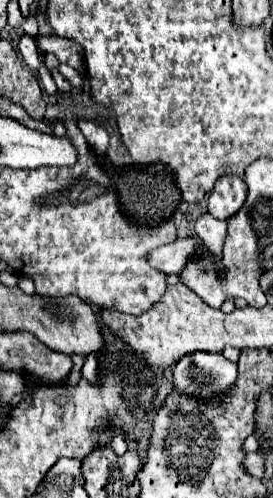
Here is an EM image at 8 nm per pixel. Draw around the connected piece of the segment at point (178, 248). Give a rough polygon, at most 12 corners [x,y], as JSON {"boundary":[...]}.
{"boundary":[[177,239],[149,253],[149,263],[163,273],[179,273],[203,243]]}

